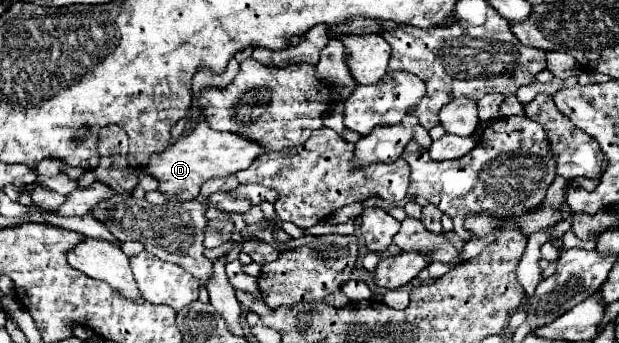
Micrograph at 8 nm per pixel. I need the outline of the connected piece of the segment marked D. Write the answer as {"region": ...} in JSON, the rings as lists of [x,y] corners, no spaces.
{"region":[[[197,121],[197,125],[183,137],[179,137],[175,143],[171,143],[165,151],[159,155],[149,157],[149,163],[141,169],[145,175],[151,175],[159,181],[157,191],[161,191],[167,201],[193,201],[199,197],[201,185],[213,177],[229,177],[237,171],[247,169],[253,159],[263,155],[265,149],[257,143],[243,139],[241,135],[233,133],[221,133],[213,131],[207,121]]]}

